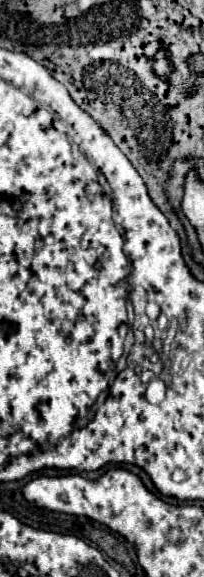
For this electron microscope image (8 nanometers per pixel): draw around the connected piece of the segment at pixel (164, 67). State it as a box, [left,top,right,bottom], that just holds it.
[151,48,173,84]

